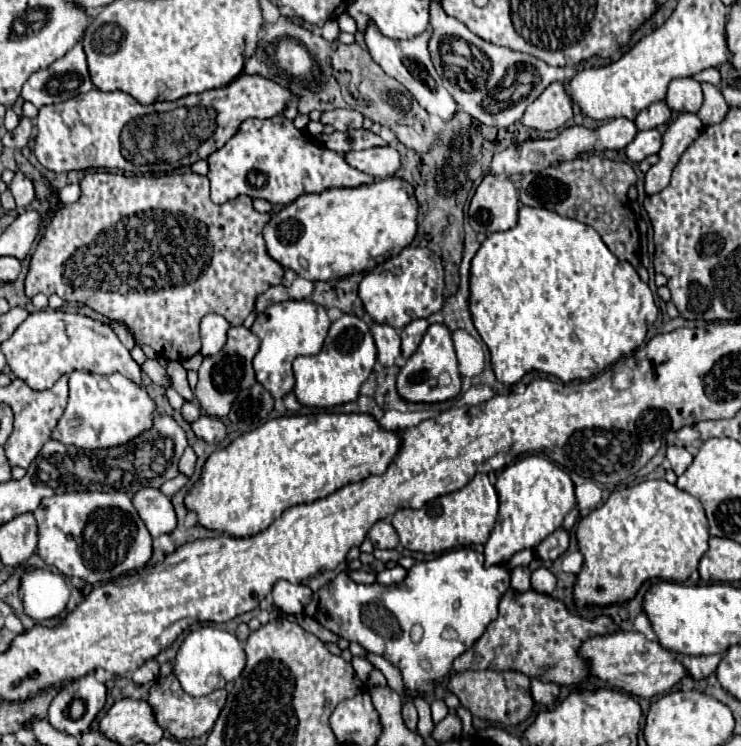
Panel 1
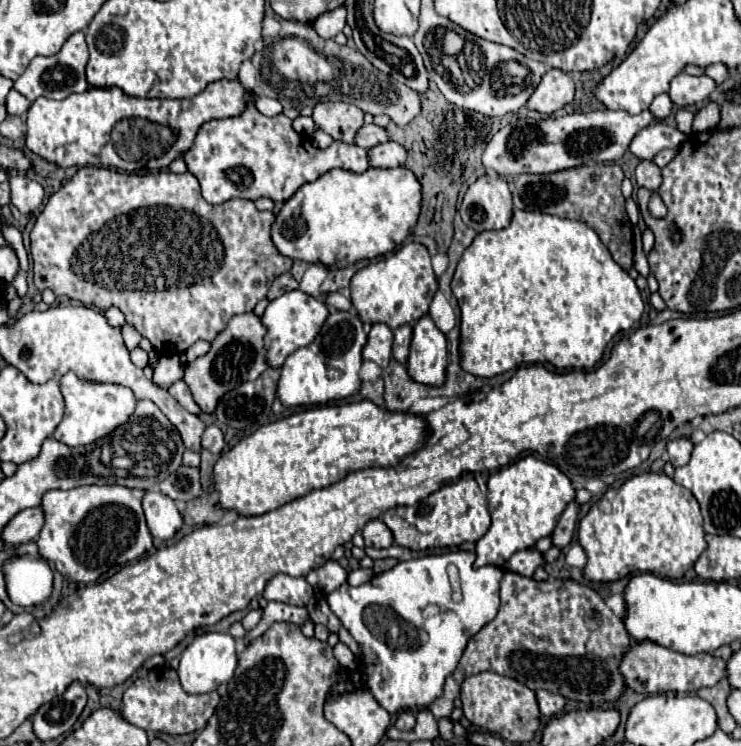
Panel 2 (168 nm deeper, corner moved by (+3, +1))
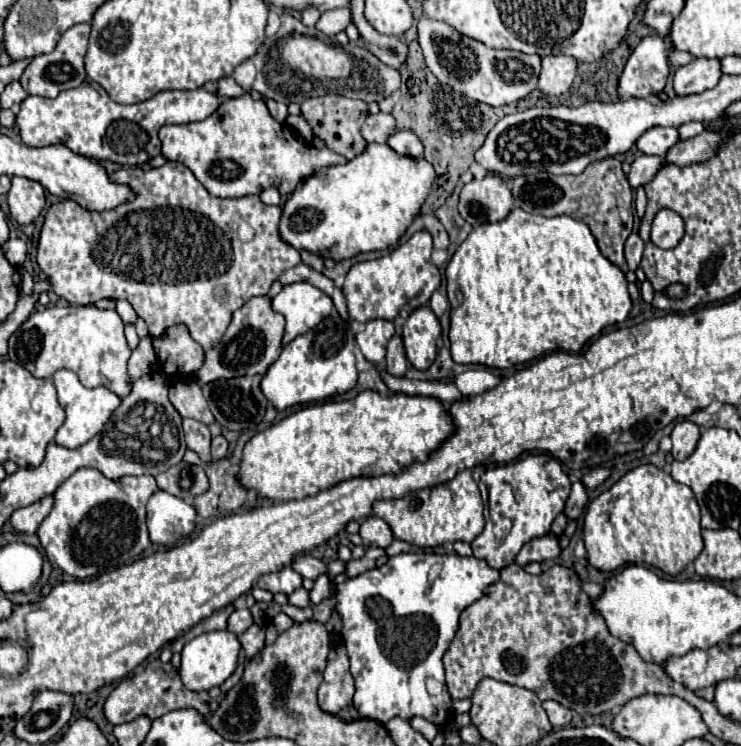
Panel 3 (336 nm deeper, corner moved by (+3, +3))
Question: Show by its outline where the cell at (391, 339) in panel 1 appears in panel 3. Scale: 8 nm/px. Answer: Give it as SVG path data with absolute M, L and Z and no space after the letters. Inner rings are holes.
M374 319L362 327L362 331L356 335L356 343L370 363L380 363L386 357L386 345L394 333L396 329L392 321Z

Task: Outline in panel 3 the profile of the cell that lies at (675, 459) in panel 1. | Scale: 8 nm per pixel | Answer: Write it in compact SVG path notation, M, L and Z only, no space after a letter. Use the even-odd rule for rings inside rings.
M678 421L670 433L672 437L672 455L678 461L684 461L694 449L700 439L700 427L692 421Z

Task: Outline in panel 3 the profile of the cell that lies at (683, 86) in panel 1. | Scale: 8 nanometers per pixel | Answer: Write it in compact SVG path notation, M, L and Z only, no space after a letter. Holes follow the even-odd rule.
M692 59L692 63L678 67L674 73L674 91L678 95L692 95L712 89L722 77L720 59Z

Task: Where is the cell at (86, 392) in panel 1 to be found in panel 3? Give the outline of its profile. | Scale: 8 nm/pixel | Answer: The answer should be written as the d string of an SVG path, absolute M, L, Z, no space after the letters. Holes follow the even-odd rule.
M68 369L56 371L54 377L52 377L52 381L54 381L54 387L58 391L58 401L60 401L60 405L66 411L66 421L56 431L54 441L58 445L62 445L62 447L76 449L76 447L84 445L88 439L92 439L96 433L102 431L102 427L106 425L106 421L110 419L110 415L114 413L114 409L120 405L120 397L116 393L108 391L106 387L96 387L96 389L84 387L78 381L78 377L72 371L68 371Z

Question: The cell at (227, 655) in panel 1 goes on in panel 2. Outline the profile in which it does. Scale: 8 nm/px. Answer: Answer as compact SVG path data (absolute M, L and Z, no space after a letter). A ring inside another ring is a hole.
M202 633L198 635L180 657L180 683L186 693L210 693L220 683L228 683L238 665L236 641L230 633Z

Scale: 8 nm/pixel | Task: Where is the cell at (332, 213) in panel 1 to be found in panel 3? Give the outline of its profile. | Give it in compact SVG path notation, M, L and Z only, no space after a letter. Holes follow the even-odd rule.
M368 143L366 149L348 163L322 167L310 179L300 183L300 189L294 189L294 195L290 195L284 205L284 213L280 219L280 235L288 245L300 251L306 249L324 257L334 255L336 261L350 259L364 251L386 249L406 233L414 215L420 213L420 207L430 193L434 177L434 169L424 157L398 155L386 143Z

